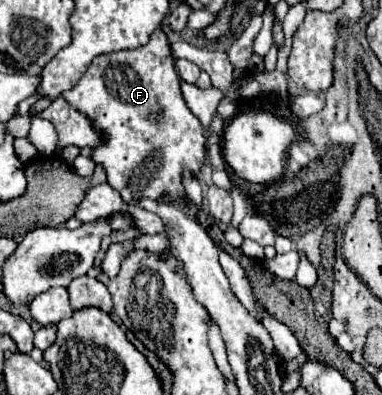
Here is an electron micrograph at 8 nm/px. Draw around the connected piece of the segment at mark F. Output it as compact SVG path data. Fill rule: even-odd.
M156 28L156 30L154 30L154 38L152 38L146 46L140 46L140 48L136 48L136 50L120 50L120 52L100 54L100 56L90 64L90 68L84 72L84 76L82 76L70 90L62 92L62 96L64 96L74 108L82 110L88 118L92 118L92 122L96 124L96 128L102 130L102 132L106 134L106 144L104 144L102 148L94 148L94 156L92 156L92 160L94 160L96 164L102 164L102 166L106 168L108 184L110 184L112 188L120 190L122 198L124 198L128 204L132 204L138 196L146 196L146 198L158 200L162 192L176 194L176 196L184 196L184 186L182 186L182 182L180 182L180 170L186 168L186 170L192 170L192 174L198 174L200 168L204 166L206 140L204 140L204 134L202 134L202 124L200 124L200 120L188 110L188 106L186 106L186 102L184 102L184 98L182 98L182 92L180 92L180 76L178 76L176 70L174 70L174 62L172 62L172 58L170 58L170 44L168 44L168 38L166 38L166 34L164 34L162 28ZM158 112L162 114L160 120L156 120Z

